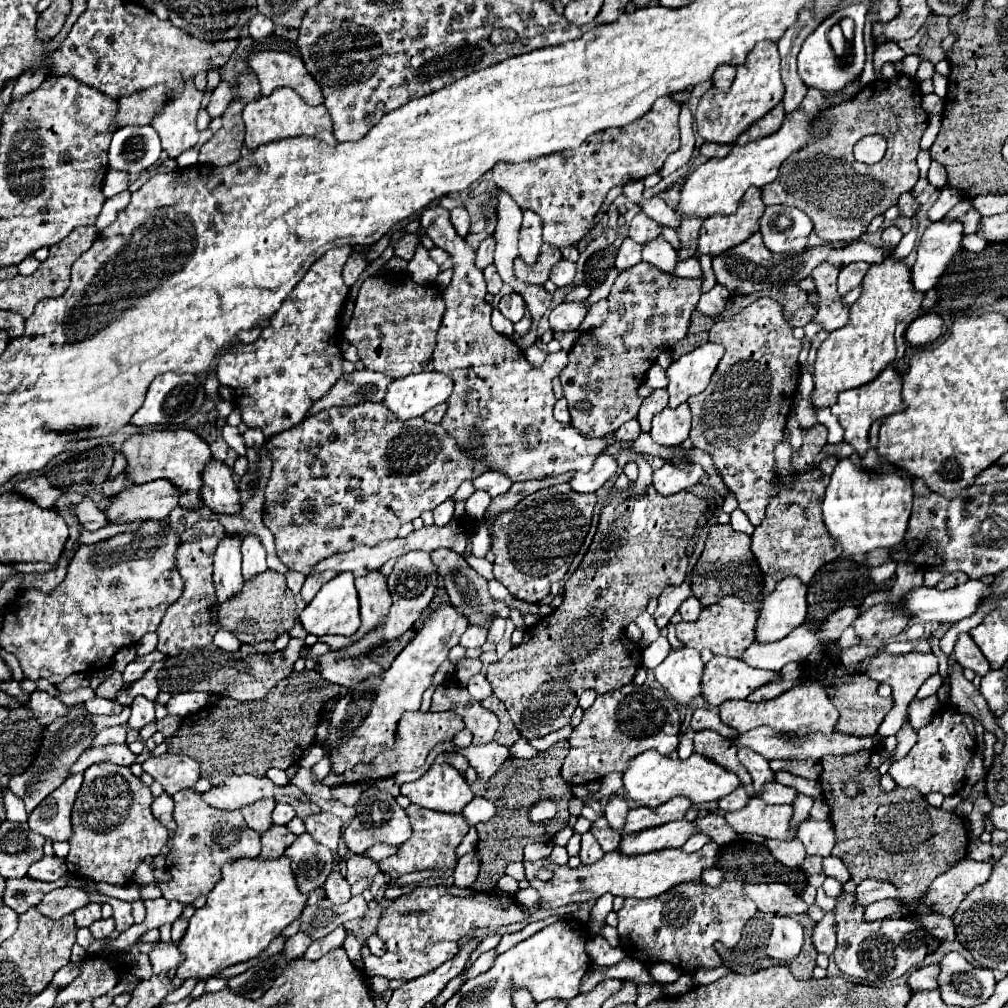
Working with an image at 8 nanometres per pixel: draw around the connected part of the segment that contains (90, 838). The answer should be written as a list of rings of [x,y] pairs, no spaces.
[[[95,763],[85,771],[81,791],[73,805],[71,851],[65,857],[73,877],[125,885],[133,881],[137,865],[145,857],[155,857],[167,843],[167,829],[151,813],[153,795],[129,767]]]

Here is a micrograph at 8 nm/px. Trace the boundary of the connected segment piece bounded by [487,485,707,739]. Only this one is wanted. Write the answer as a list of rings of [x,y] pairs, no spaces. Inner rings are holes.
[[[649,485],[647,491],[637,497],[617,499],[615,495],[607,495],[593,543],[577,571],[563,585],[563,603],[551,615],[527,627],[521,645],[513,647],[501,661],[487,667],[487,681],[493,687],[493,695],[505,703],[515,727],[525,739],[535,739],[569,725],[579,695],[585,689],[607,693],[633,681],[641,667],[641,649],[627,639],[623,631],[645,611],[651,599],[661,595],[665,587],[685,581],[689,565],[685,553],[687,543],[695,535],[697,521],[703,513],[707,513],[707,501],[689,491],[663,497]]]

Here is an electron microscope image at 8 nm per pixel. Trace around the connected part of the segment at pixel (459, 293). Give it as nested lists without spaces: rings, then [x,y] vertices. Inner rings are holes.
[[[429,207],[423,211],[421,215],[421,229],[431,237],[431,241],[445,249],[451,257],[453,257],[453,279],[449,283],[449,287],[443,291],[443,301],[445,301],[445,313],[443,313],[443,321],[441,327],[437,331],[437,345],[433,351],[433,365],[437,373],[443,373],[447,377],[453,379],[455,387],[451,397],[447,399],[447,413],[441,421],[441,427],[451,433],[451,437],[455,439],[455,443],[469,453],[471,459],[481,461],[483,465],[487,465],[491,471],[503,473],[507,477],[511,477],[511,481],[531,481],[531,479],[543,479],[543,477],[551,477],[551,475],[561,475],[567,471],[587,471],[591,469],[595,457],[609,449],[609,445],[603,445],[603,439],[587,439],[583,437],[577,429],[573,429],[571,425],[559,423],[553,417],[553,405],[555,405],[555,395],[551,389],[551,379],[557,377],[561,373],[561,369],[567,365],[567,353],[565,351],[557,351],[547,355],[545,363],[541,367],[533,367],[527,363],[523,351],[505,335],[497,333],[491,327],[491,305],[487,305],[485,295],[487,295],[487,287],[483,281],[483,273],[479,269],[475,269],[473,257],[475,251],[465,243],[463,237],[459,237],[455,233],[455,227],[449,221],[449,211],[445,207]],[[525,425],[533,425],[537,427],[537,431],[541,433],[541,443],[537,449],[523,449],[521,447],[521,429]]]

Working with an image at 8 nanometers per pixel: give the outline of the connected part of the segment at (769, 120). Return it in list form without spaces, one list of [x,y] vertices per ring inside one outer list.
[[[775,105],[765,117],[761,117],[759,121],[755,121],[755,125],[751,125],[751,129],[747,129],[747,133],[743,133],[743,137],[739,137],[739,145],[747,145],[751,141],[757,141],[759,137],[767,137],[767,135],[773,135],[775,131],[779,131],[781,123],[785,119],[785,113],[783,113],[783,105]]]

